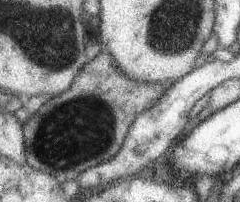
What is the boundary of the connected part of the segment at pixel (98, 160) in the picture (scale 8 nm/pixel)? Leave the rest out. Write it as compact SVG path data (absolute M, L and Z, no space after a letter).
M103 51L90 61L78 74L74 85L70 90L49 99L31 118L24 124L26 133L26 146L28 146L28 160L30 164L37 168L52 174L65 183L70 180L80 180L82 174L86 173L92 167L98 166L112 158L116 158L122 152L126 138L130 134L131 126L136 122L136 118L158 104L168 92L168 88L174 82L162 82L162 84L148 84L140 80L132 80L126 76L118 64L116 58L108 51Z

